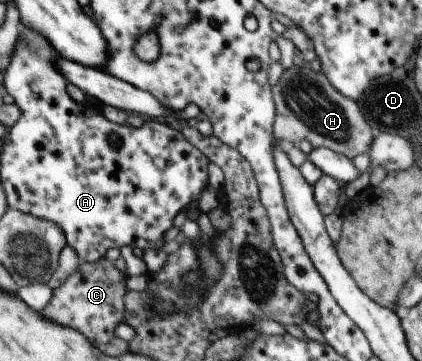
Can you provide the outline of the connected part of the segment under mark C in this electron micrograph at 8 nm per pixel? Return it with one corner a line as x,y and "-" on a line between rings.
100,258
97,262
80,262
77,271
71,273
66,281
52,291
48,305
43,309
47,319
83,331
91,343
104,345
113,337
113,329
117,329
123,319
123,299
125,297
125,273
117,271
109,261

